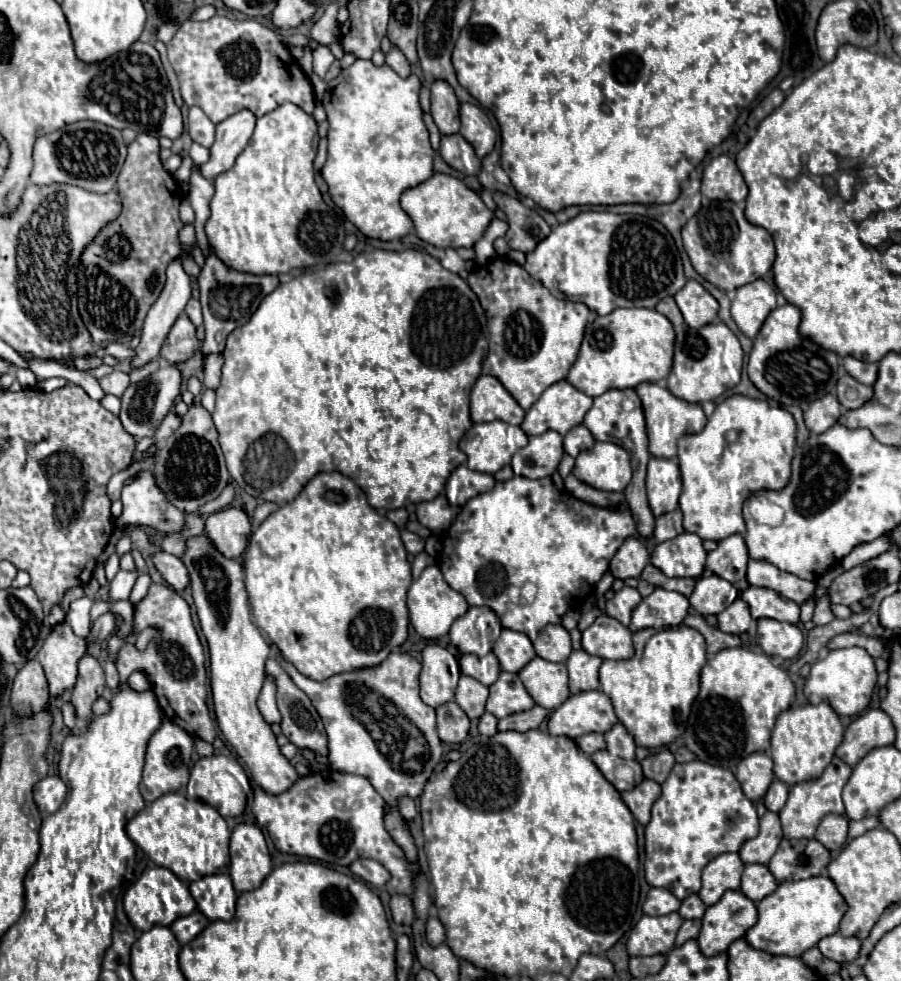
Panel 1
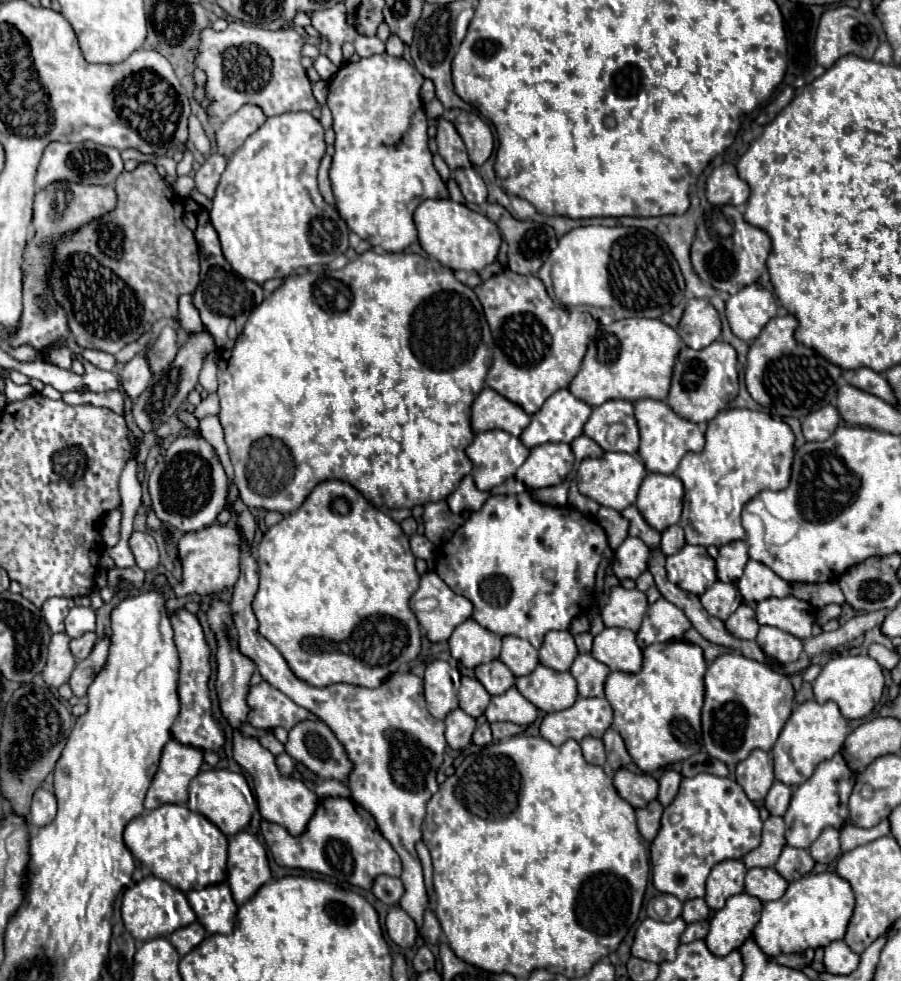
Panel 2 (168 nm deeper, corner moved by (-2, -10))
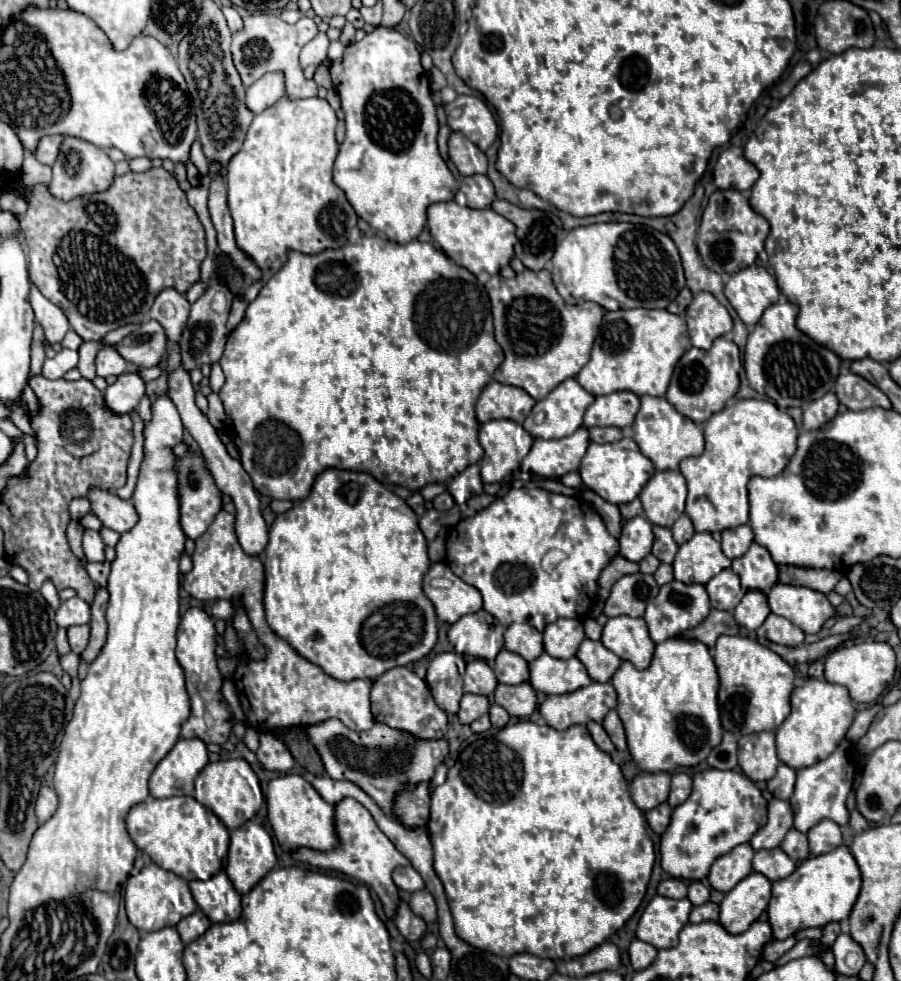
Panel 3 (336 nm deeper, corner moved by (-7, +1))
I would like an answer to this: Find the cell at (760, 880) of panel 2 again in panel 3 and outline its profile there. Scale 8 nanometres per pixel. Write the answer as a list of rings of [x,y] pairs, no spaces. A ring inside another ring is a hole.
[[[779,847],[769,849],[769,851],[767,849],[757,851],[753,857],[753,871],[765,875],[771,883],[789,877],[793,869],[795,869],[795,863]]]

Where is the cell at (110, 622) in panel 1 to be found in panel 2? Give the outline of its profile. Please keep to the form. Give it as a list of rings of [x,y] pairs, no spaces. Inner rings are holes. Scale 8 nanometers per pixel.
[[[88,632],[88,634],[80,636],[80,638],[70,640],[70,650],[72,650],[74,658],[76,658],[76,660],[84,660],[84,658],[92,652],[96,638],[98,638],[98,636],[96,636],[94,632]]]

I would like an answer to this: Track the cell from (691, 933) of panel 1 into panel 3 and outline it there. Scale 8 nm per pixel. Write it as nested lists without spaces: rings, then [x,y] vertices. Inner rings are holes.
[[[705,903],[699,907],[693,907],[689,915],[689,923],[703,923],[703,921],[717,921],[719,919],[719,905],[715,903]]]

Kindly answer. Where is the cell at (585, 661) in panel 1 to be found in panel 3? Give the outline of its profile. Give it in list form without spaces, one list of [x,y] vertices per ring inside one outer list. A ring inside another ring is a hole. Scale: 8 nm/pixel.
[[[583,639],[577,651],[577,659],[585,665],[589,677],[597,683],[607,683],[621,665],[621,659],[613,651],[603,647],[601,641],[591,639]]]

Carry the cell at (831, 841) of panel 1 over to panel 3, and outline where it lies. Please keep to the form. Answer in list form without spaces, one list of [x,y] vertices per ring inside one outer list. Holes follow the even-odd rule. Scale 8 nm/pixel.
[[[823,819],[815,827],[811,827],[807,837],[809,837],[809,849],[815,855],[829,853],[829,851],[837,849],[841,845],[841,841],[843,841],[839,825],[835,821],[829,821],[829,819]]]

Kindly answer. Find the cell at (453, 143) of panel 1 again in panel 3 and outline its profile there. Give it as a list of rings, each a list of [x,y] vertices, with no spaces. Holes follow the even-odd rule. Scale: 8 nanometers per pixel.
[[[487,175],[463,177],[461,191],[467,197],[467,205],[473,209],[489,209],[491,201],[495,199],[495,189]]]

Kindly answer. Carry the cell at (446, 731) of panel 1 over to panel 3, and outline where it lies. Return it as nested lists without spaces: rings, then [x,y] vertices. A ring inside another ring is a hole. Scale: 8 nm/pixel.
[[[463,695],[461,707],[459,707],[459,723],[471,725],[477,717],[485,715],[489,711],[489,701],[483,695]]]

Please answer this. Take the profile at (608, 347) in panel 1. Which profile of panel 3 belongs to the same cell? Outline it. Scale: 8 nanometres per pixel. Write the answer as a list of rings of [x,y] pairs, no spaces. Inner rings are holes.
[[[619,309],[605,313],[601,333],[595,339],[589,363],[579,371],[577,381],[591,395],[633,391],[635,395],[663,397],[679,357],[689,349],[687,325],[667,309]]]

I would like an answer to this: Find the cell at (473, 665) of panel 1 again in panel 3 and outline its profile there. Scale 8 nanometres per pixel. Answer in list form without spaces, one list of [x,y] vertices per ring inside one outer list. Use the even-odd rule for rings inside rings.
[[[501,649],[501,653],[497,655],[493,671],[495,671],[497,681],[505,685],[519,685],[529,679],[527,661],[521,655],[511,653],[507,649]]]

